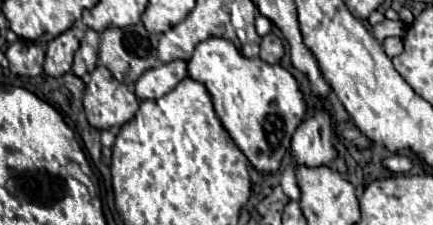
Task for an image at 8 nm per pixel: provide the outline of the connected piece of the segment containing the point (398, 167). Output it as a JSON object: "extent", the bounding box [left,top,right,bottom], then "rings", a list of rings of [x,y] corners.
{"extent":[381,155,413,175],"rings":[[[389,155],[387,159],[383,159],[381,165],[385,169],[389,169],[393,175],[401,175],[413,167],[413,161],[411,161],[411,157],[405,157],[405,155]]]}

